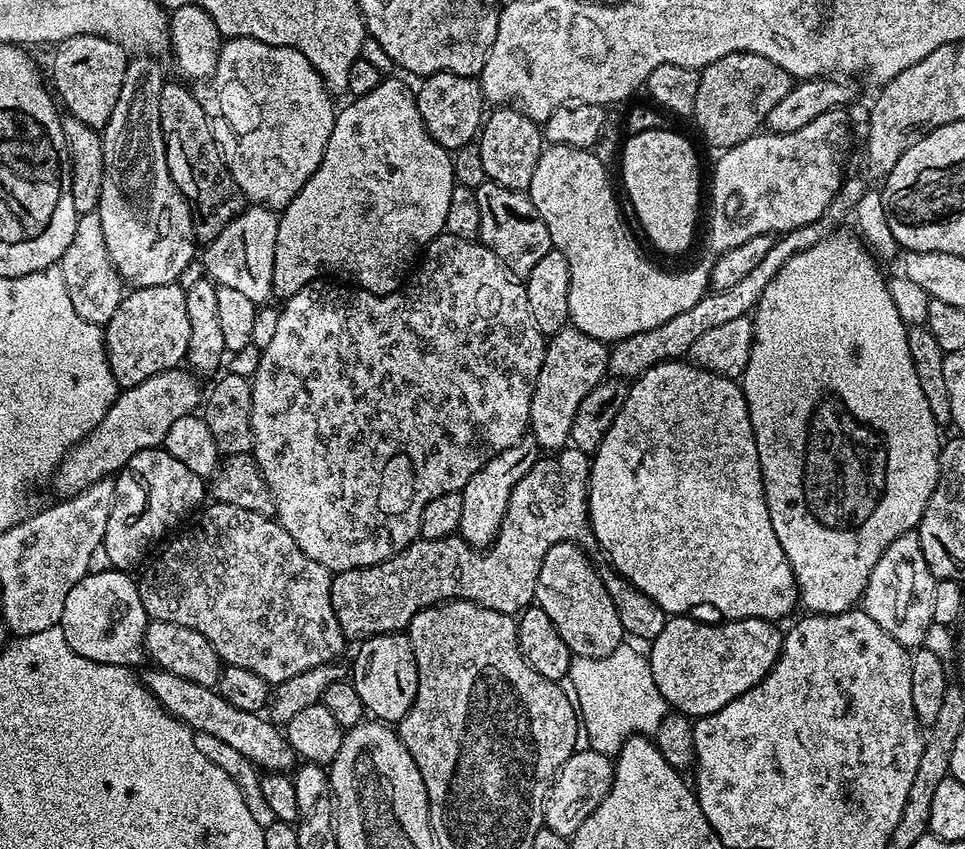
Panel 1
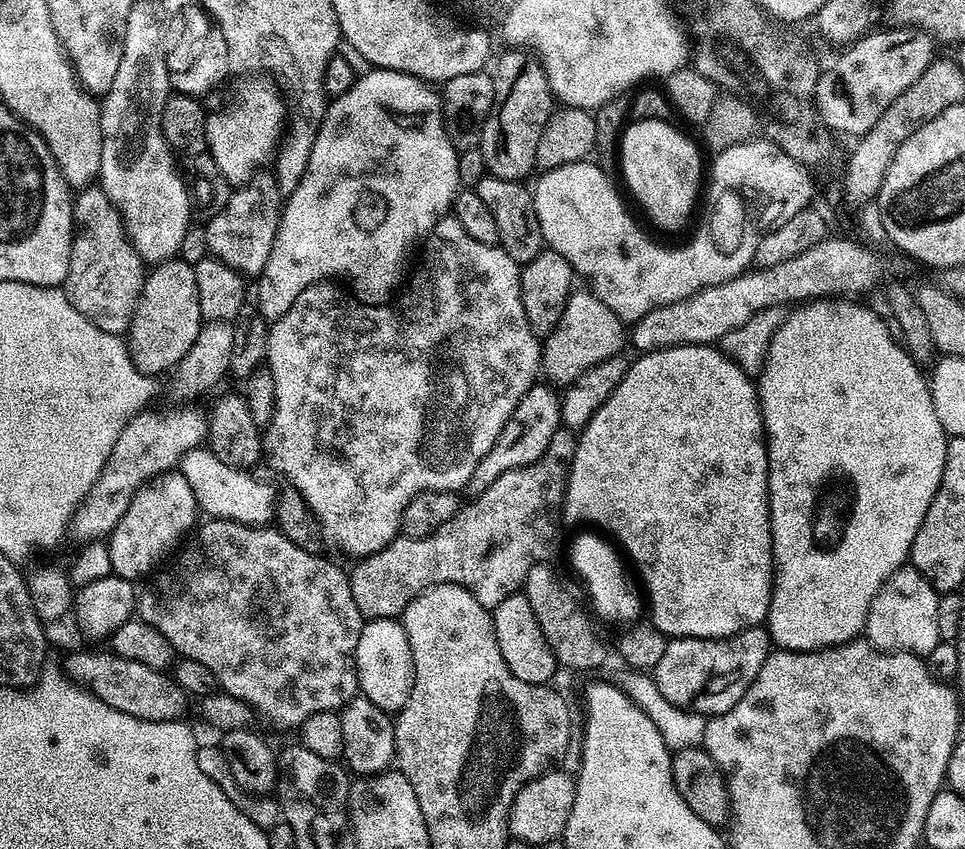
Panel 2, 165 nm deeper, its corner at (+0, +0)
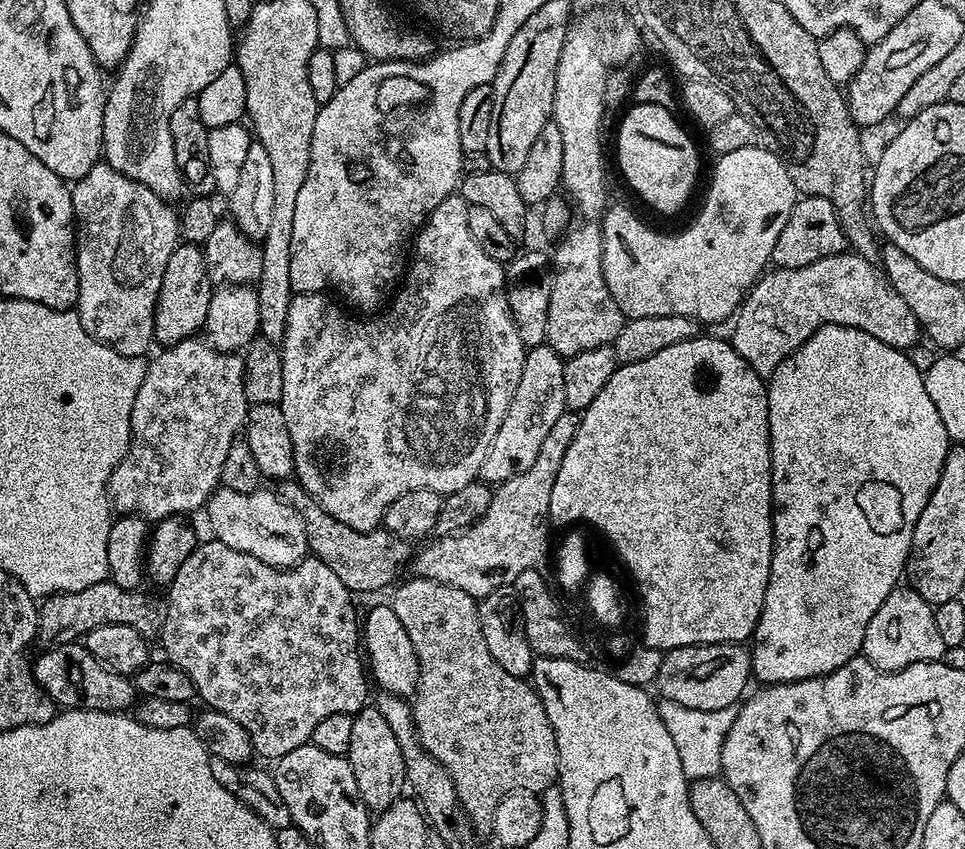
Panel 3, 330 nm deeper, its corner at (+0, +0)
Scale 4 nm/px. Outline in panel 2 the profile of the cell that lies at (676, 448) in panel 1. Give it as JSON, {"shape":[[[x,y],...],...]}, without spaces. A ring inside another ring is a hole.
{"shape":[[[687,344],[686,346],[678,346],[677,348],[663,348],[657,352],[645,352],[637,355],[635,358],[637,360],[633,359],[629,363],[626,374],[622,378],[622,382],[618,382],[614,394],[610,394],[610,398],[598,410],[598,414],[594,414],[594,418],[590,418],[590,422],[579,433],[576,441],[576,453],[572,459],[572,469],[568,472],[568,489],[564,495],[564,507],[562,509],[563,519],[565,521],[581,520],[584,523],[582,525],[591,526],[593,529],[607,534],[623,549],[627,559],[629,561],[632,559],[636,563],[636,568],[640,571],[641,578],[644,579],[644,588],[648,591],[648,596],[646,595],[647,607],[649,609],[652,607],[650,622],[660,632],[664,633],[665,636],[669,638],[697,636],[703,640],[718,640],[721,636],[733,636],[735,632],[741,632],[744,628],[755,628],[763,625],[768,619],[768,607],[772,601],[772,574],[774,565],[772,562],[772,523],[770,522],[770,514],[768,513],[768,446],[764,435],[764,416],[760,412],[760,397],[757,385],[754,383],[753,377],[747,376],[734,361],[729,360],[720,351],[719,347],[711,344]]]}

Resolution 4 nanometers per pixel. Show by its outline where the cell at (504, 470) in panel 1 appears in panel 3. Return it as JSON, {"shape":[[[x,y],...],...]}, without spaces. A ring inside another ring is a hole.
{"shape":[[[546,342],[525,351],[524,365],[522,366],[522,378],[518,382],[518,390],[514,390],[514,398],[510,398],[510,410],[506,410],[506,418],[502,418],[502,426],[498,426],[498,434],[494,434],[494,442],[486,454],[486,458],[480,467],[479,479],[489,486],[499,486],[522,474],[522,470],[530,470],[542,450],[542,442],[546,442],[546,434],[550,434],[554,422],[562,418],[566,411],[566,389],[562,370],[565,357],[559,356]]]}

